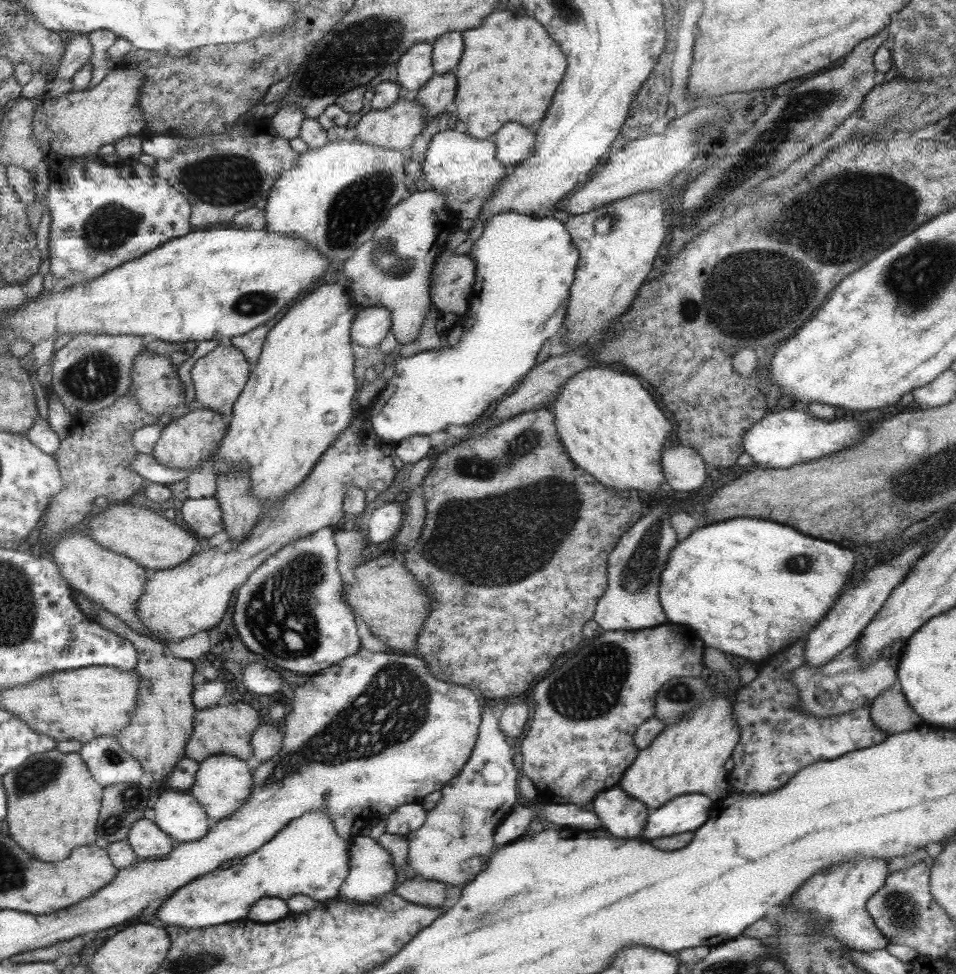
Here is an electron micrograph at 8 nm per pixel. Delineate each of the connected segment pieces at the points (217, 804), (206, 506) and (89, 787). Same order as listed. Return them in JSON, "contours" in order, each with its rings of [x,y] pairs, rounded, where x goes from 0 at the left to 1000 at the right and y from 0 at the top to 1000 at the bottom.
{"contours":[[[[237,774],[226,775],[207,783],[204,801],[196,813],[202,816],[205,823],[213,830],[214,836],[225,844],[242,838],[256,826],[264,815],[264,801],[265,797],[256,780]]],[[[196,511],[190,515],[188,525],[191,536],[211,555],[234,544],[232,526],[225,511]]],[[[62,770],[35,775],[19,791],[2,798],[8,817],[9,857],[18,860],[24,873],[45,885],[62,885],[72,881],[84,869],[95,869],[103,864],[101,854],[105,833],[109,823],[110,808],[97,799],[92,784],[84,773],[66,774]]]]}

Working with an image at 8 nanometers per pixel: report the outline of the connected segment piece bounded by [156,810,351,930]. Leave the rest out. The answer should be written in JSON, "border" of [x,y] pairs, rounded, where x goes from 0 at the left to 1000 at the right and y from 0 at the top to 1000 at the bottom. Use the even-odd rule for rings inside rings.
{"border":[[[336,832],[319,835],[317,838],[302,843],[294,854],[267,875],[252,880],[247,888],[233,891],[231,894],[222,893],[213,900],[198,906],[185,913],[179,921],[164,933],[163,943],[169,951],[190,951],[198,954],[212,954],[213,951],[234,950],[244,946],[258,943],[260,933],[272,922],[293,922],[300,924],[310,918],[331,923],[334,927],[349,922],[364,900],[367,878],[364,872],[365,863],[353,856],[346,841]]]}

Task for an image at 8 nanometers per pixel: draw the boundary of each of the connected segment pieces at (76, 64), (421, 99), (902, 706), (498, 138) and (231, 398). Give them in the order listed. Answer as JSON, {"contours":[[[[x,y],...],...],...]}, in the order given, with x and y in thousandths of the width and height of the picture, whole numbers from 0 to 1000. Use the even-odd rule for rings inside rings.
{"contours":[[[[79,34],[70,45],[68,59],[62,67],[60,81],[76,81],[89,67],[95,66],[99,48],[91,34]]],[[[476,73],[455,75],[447,86],[436,92],[432,104],[444,110],[444,123],[449,125],[453,119],[465,115],[465,109],[474,105],[474,97],[477,97]]],[[[925,708],[909,725],[912,741],[926,754],[940,754],[957,748],[965,739],[955,731],[942,710]]],[[[529,125],[514,141],[519,147],[519,162],[530,170],[548,165],[560,152],[559,131]]],[[[227,354],[213,367],[205,369],[199,379],[199,388],[204,400],[204,412],[214,419],[226,422],[227,425],[242,427],[243,418],[255,400],[260,384],[260,376],[256,372],[253,360],[247,356],[231,356]]]]}

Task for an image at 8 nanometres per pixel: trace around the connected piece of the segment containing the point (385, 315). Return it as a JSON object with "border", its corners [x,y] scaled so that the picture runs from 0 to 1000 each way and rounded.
{"border":[[[390,313],[373,321],[368,336],[368,348],[391,361],[403,343],[408,340],[408,336],[408,318],[401,313]]]}

